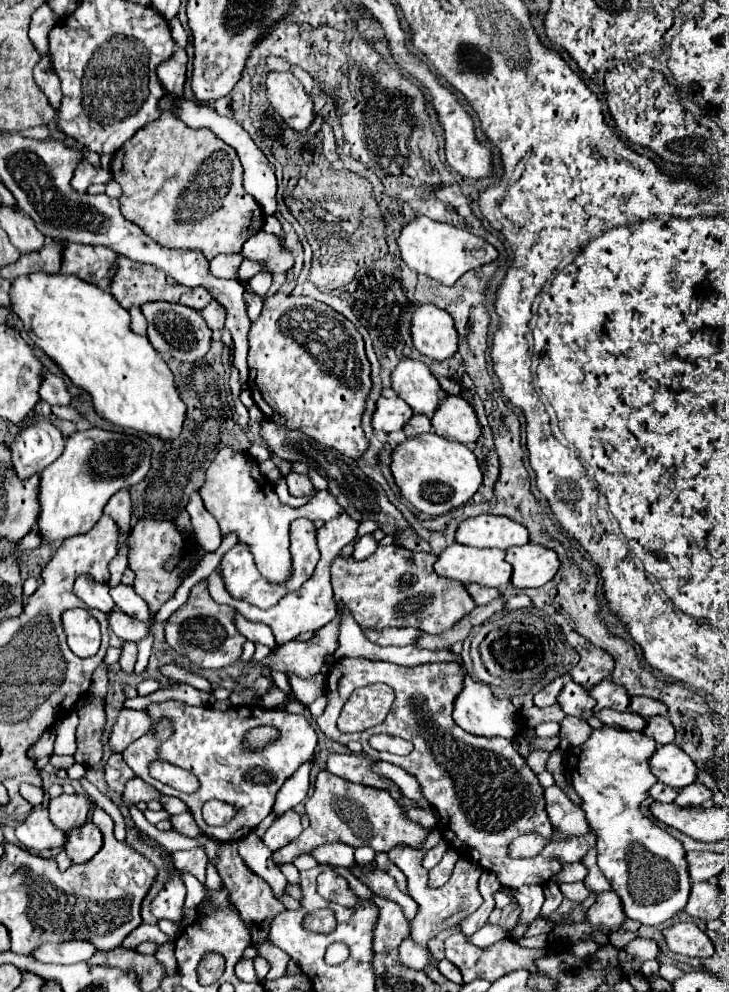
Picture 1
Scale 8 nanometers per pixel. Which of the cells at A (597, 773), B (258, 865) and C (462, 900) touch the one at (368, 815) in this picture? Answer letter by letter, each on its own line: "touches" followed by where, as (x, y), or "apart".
A: apart
B: touches (273, 861)
C: touches (401, 845)

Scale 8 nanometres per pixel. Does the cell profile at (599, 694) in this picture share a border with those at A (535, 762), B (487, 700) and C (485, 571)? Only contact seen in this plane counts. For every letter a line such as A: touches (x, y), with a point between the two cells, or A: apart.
A: apart
B: apart
C: apart

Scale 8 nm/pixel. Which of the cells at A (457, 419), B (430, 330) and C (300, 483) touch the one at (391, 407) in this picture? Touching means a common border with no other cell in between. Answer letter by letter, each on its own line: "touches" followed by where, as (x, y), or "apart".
A: apart
B: apart
C: apart

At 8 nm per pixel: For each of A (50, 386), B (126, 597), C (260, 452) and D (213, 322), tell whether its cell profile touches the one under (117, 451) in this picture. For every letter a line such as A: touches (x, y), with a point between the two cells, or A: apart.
A: apart
B: apart
C: apart
D: apart

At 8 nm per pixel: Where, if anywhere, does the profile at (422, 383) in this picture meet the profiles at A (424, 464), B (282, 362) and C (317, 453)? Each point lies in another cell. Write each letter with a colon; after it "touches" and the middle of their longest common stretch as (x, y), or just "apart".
A: apart
B: apart
C: apart

